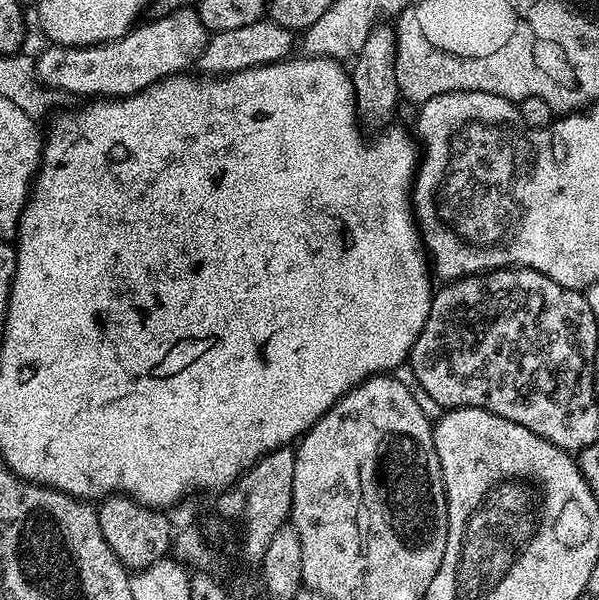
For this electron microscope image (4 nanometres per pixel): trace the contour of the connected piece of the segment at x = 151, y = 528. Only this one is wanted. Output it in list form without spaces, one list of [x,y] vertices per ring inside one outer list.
[[[114,494],[106,497],[96,505],[97,517],[99,518],[99,530],[103,530],[104,541],[121,560],[121,564],[130,571],[141,571],[154,562],[164,559],[172,549],[173,529],[164,511],[151,509],[124,494]]]

